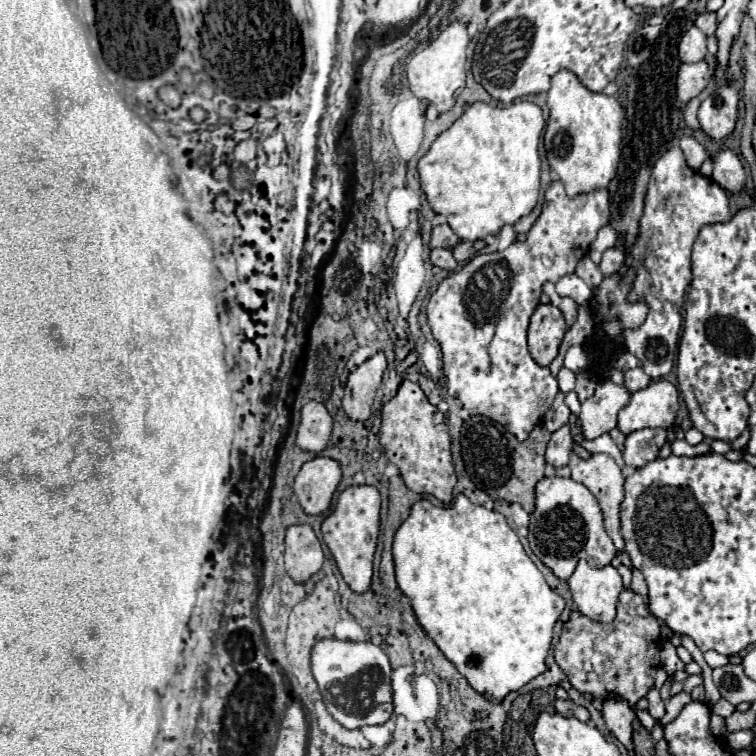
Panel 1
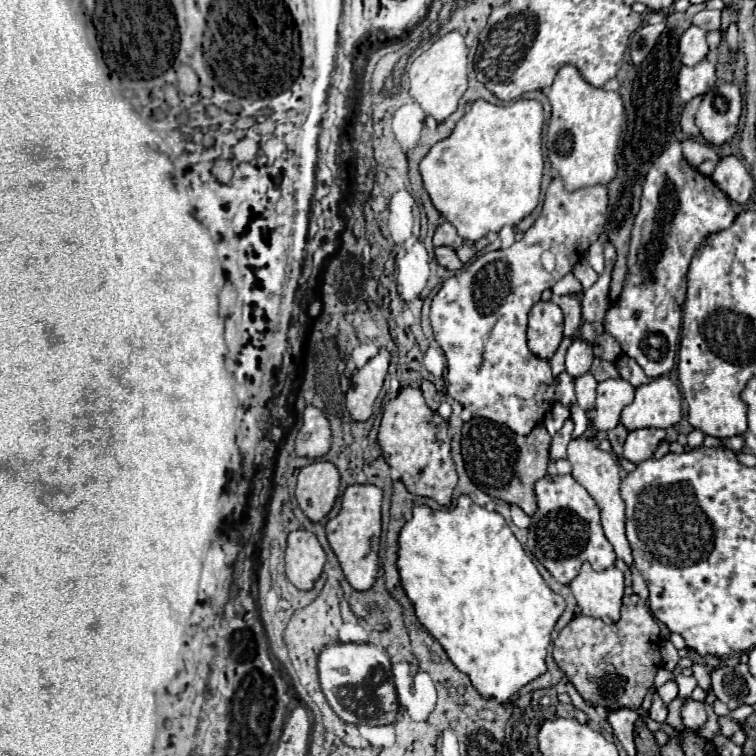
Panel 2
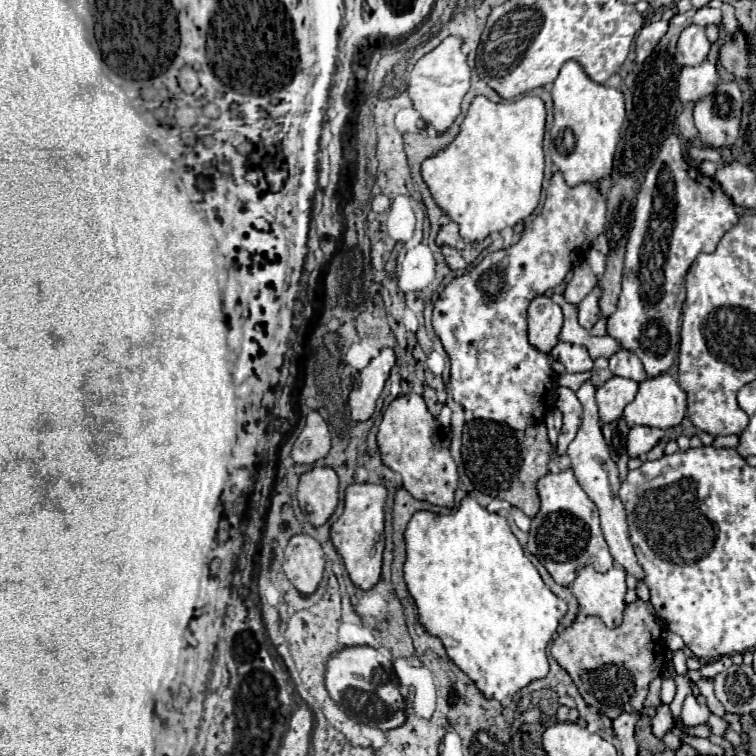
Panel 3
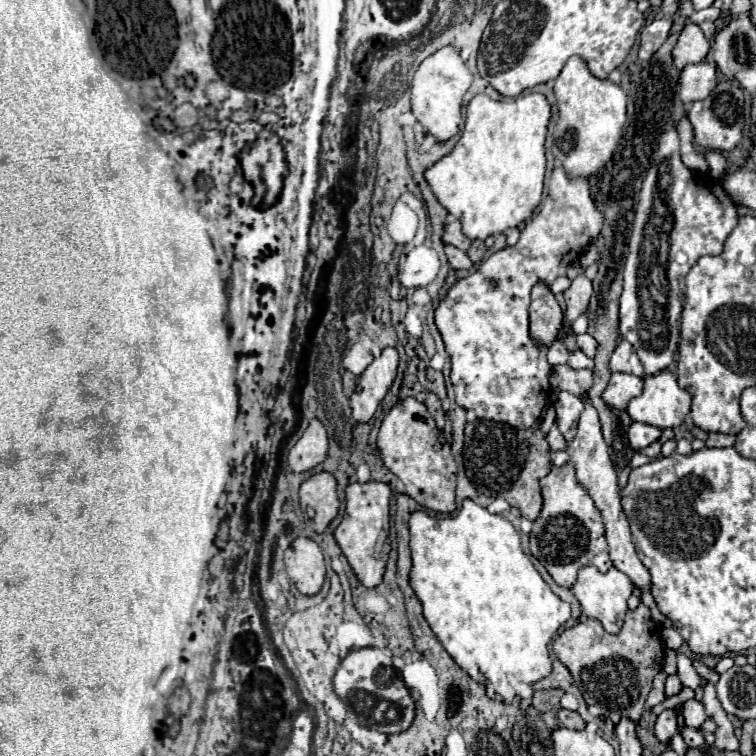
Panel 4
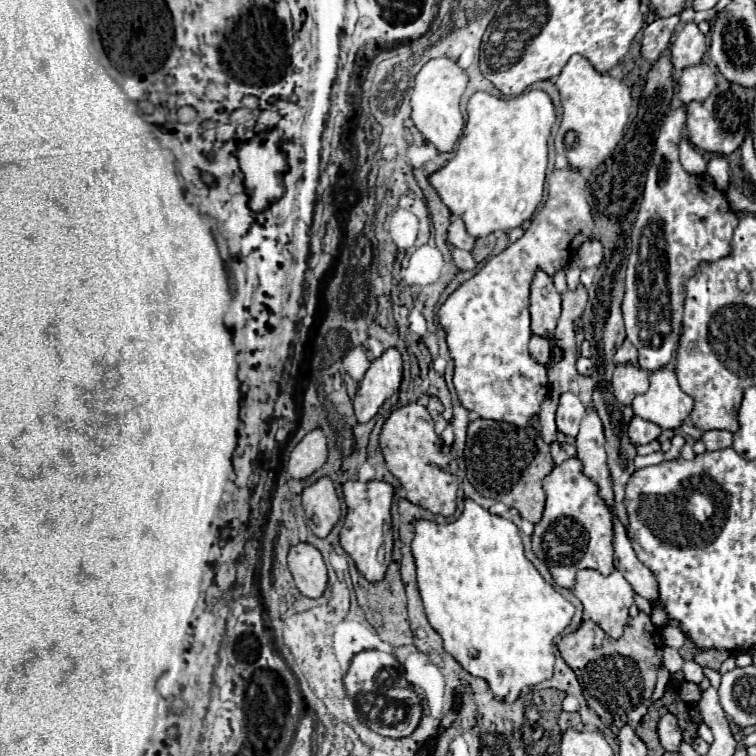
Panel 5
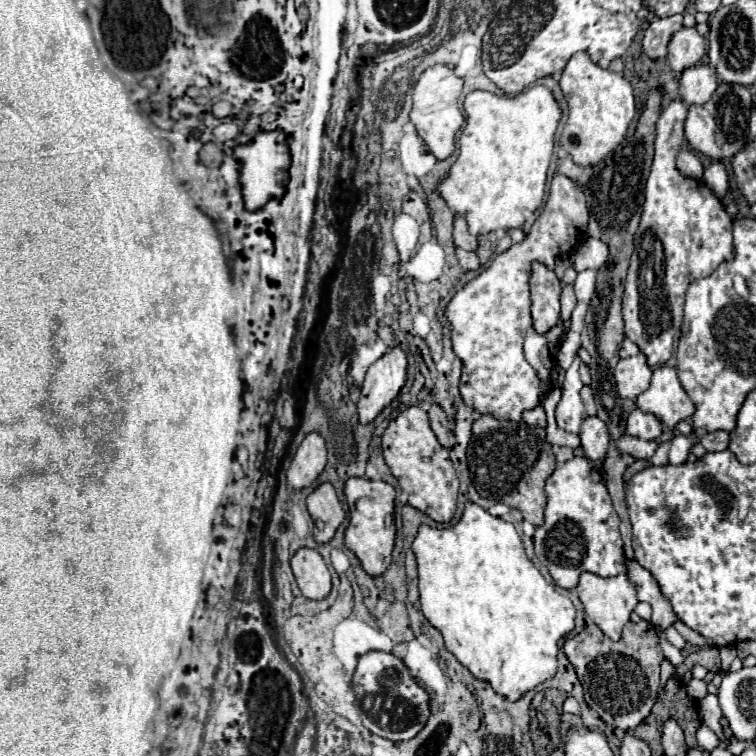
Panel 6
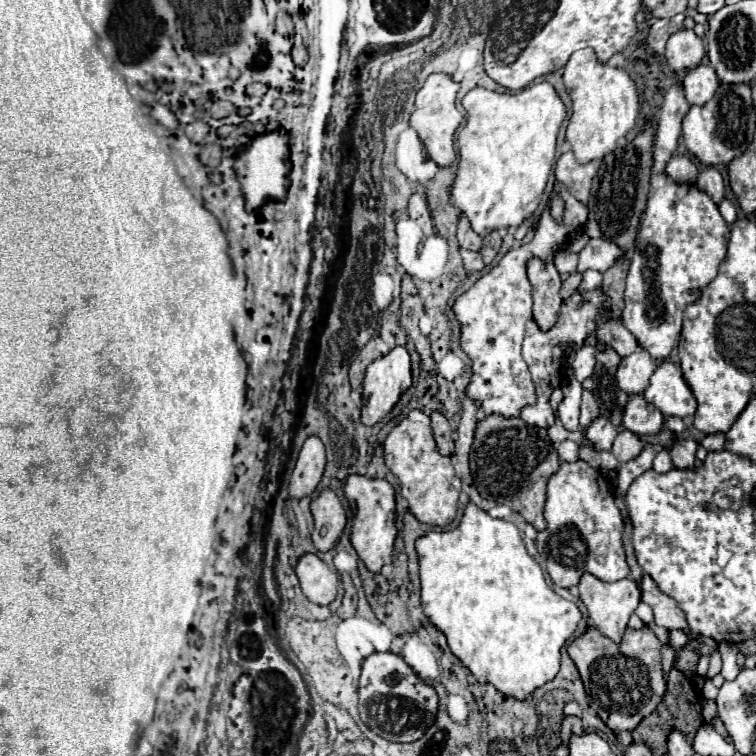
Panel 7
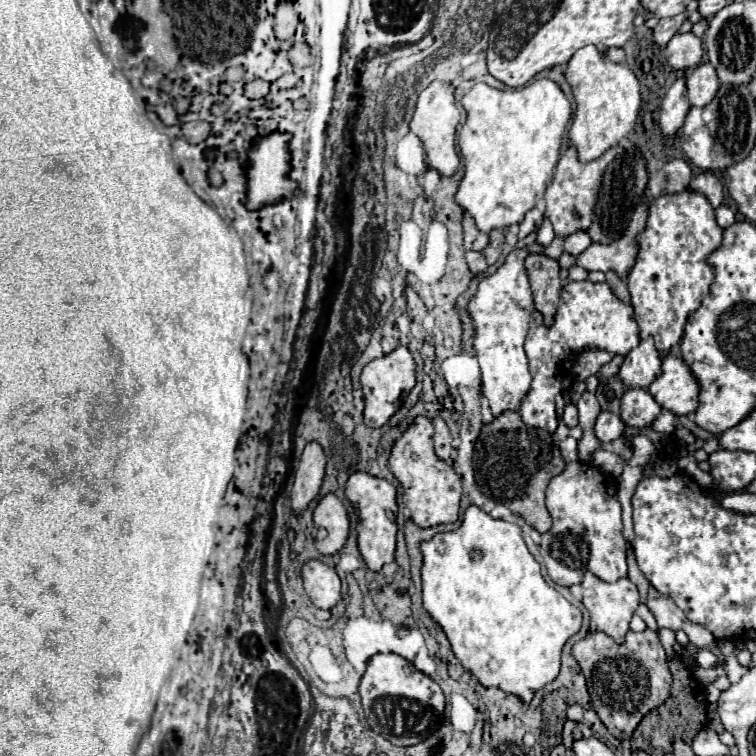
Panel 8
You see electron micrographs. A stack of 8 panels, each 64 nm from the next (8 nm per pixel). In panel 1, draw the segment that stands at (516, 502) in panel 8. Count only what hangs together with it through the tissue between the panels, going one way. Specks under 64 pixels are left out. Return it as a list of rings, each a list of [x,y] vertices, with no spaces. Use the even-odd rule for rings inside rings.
[[[470,416],[462,426],[462,458],[466,472],[476,484],[494,500],[518,502],[526,512],[534,510],[534,488],[544,478],[544,450],[550,440],[550,432],[544,426],[536,426],[528,440],[518,442],[516,436],[506,432],[504,426],[492,422],[486,416]]]

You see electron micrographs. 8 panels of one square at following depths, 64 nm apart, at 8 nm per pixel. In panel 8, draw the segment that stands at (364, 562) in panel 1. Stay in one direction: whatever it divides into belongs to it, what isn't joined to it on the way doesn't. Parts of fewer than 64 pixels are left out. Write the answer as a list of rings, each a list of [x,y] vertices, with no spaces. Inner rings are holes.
[[[354,472],[346,482],[346,498],[358,510],[358,550],[370,570],[378,572],[384,564],[394,562],[396,548],[396,488],[382,478],[366,472]]]

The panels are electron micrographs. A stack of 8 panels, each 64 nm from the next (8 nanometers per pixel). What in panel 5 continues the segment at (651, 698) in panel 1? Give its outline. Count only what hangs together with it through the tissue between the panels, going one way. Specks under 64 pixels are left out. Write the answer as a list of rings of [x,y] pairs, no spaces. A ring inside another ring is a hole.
[[[666,712],[660,722],[658,722],[658,736],[660,736],[660,744],[668,750],[668,752],[678,752],[678,744],[682,740],[682,730],[676,724],[676,716]]]

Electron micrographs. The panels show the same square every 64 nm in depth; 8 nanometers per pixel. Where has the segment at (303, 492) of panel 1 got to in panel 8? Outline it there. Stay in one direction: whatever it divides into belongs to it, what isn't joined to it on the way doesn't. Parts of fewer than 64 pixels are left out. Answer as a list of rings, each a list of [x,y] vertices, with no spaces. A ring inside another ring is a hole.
[[[326,494],[314,508],[314,526],[326,528],[328,536],[324,540],[314,540],[318,552],[322,554],[336,554],[346,544],[350,522],[342,502],[336,494]]]

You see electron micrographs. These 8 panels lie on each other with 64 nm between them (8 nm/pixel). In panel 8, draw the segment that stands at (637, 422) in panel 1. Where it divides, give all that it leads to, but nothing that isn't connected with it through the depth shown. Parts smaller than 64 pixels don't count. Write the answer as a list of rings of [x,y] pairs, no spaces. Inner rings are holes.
[[[666,354],[662,360],[660,376],[648,386],[650,396],[676,416],[692,414],[698,408],[700,386],[690,368],[676,356]]]

